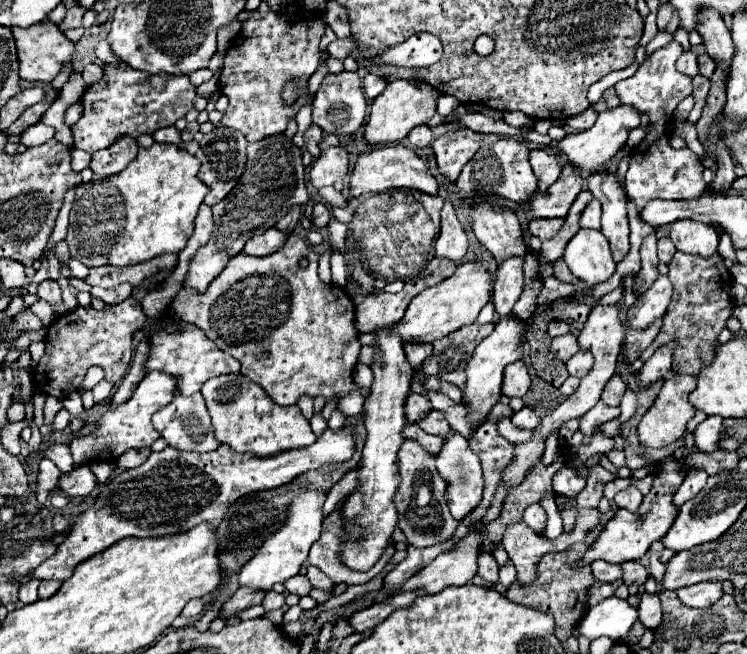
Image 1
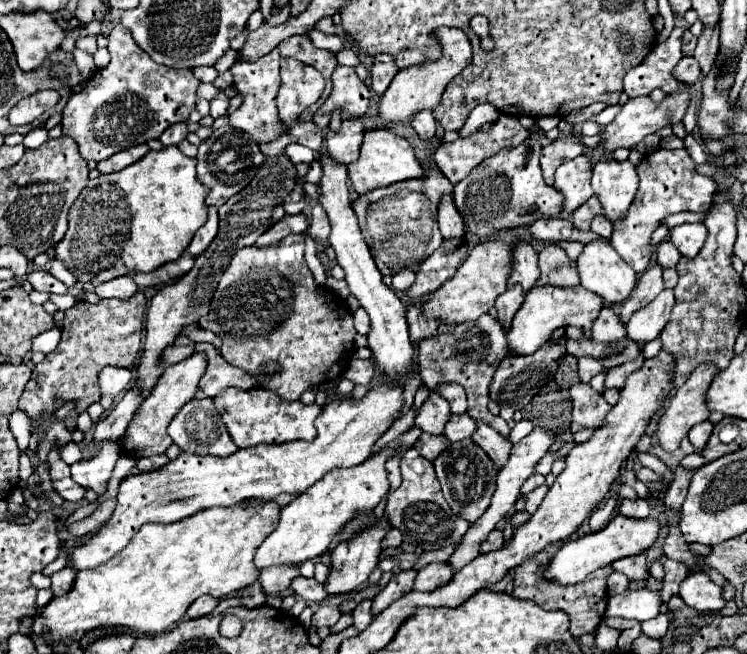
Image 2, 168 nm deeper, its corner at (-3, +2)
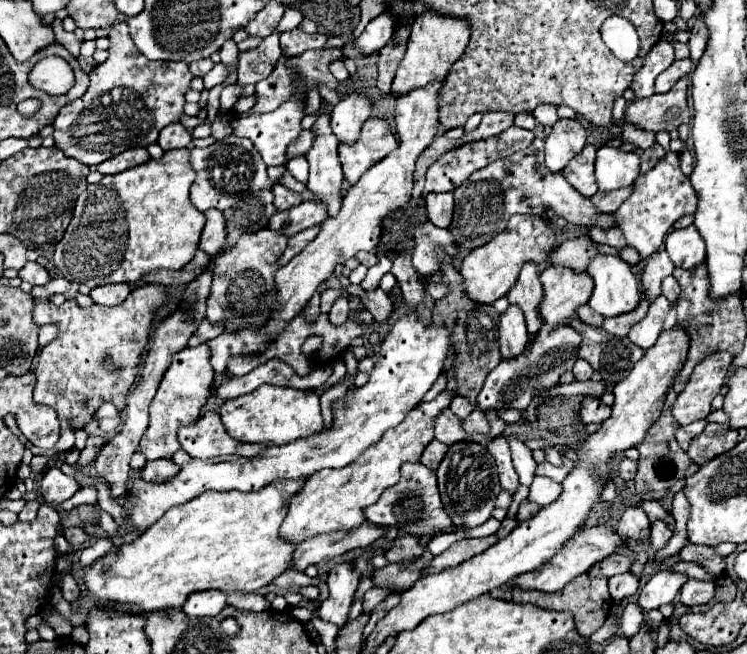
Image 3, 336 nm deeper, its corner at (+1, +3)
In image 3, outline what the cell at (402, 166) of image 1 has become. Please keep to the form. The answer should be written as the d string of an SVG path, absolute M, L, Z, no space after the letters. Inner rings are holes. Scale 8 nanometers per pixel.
M369 117L361 129L359 139L353 145L339 145L339 157L345 179L353 185L357 179L379 163L385 155L399 147L387 121Z

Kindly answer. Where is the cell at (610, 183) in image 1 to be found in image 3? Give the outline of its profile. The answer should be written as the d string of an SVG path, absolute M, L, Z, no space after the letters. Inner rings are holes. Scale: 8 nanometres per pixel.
M615 147L597 149L595 179L599 191L615 191L633 185L639 175L639 157Z

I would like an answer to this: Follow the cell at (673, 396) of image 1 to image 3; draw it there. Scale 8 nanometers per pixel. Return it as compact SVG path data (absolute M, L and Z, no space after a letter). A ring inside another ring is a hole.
M717 351L705 357L691 373L685 389L677 395L671 415L679 425L689 425L705 419L711 411L711 401L725 383L731 365L731 353Z

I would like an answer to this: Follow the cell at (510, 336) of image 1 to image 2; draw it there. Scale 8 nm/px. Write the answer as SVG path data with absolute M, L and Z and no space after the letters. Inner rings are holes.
M535 286L527 296L523 306L513 318L513 326L507 332L507 346L509 350L515 350L517 354L533 354L539 346L543 346L549 340L549 334L557 328L577 326L583 328L585 334L589 334L593 320L597 318L599 310L603 308L603 298L599 294L593 294L585 290L583 286L575 288L561 288L561 286Z

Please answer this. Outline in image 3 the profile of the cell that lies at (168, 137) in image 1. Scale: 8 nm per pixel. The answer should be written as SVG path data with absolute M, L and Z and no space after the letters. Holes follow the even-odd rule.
M177 121L177 123L171 123L167 125L161 133L159 133L159 141L163 151L169 151L169 149L179 149L179 147L189 147L191 143L191 135L187 133L187 129Z

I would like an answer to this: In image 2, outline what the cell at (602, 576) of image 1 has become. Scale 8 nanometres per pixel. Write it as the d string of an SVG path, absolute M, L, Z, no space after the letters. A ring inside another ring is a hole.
M613 572L613 574L609 576L607 584L609 584L609 592L611 592L611 594L621 594L621 592L627 590L629 578L627 578L625 574L621 574L621 572Z

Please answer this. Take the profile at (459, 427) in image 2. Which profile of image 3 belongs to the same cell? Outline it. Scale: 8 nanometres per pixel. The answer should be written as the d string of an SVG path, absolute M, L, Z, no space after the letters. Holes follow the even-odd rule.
M475 409L463 423L463 429L467 435L475 435L475 433L489 433L489 423L485 417L483 409Z

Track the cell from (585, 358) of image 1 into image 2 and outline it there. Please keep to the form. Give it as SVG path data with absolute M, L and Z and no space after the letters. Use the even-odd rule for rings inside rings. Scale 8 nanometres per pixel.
M581 358L579 360L579 378L581 378L581 382L589 382L595 374L599 374L603 368L601 368L601 364L599 364L599 360L595 360L595 358Z

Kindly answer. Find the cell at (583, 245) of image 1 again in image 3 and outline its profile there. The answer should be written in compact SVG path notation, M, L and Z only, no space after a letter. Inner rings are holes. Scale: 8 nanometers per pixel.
M595 255L589 261L587 275L595 281L589 305L603 317L615 317L637 307L641 299L639 283L627 265L617 255Z

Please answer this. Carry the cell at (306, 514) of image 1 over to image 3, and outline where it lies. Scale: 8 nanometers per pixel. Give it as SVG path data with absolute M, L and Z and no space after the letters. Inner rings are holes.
M439 393L433 401L417 405L397 427L385 431L381 441L371 445L353 465L341 469L321 469L311 475L301 491L291 499L289 511L279 529L281 539L293 545L299 545L311 537L335 533L335 531L351 531L367 523L365 509L373 505L381 493L399 481L399 467L405 461L419 461L425 445L433 439L433 417L445 409L453 393Z

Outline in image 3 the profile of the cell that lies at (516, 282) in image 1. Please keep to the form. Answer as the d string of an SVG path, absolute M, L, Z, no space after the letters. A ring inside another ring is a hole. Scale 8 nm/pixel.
M509 305L507 311L499 319L499 343L501 343L501 355L503 357L515 357L515 353L521 353L529 341L525 317L517 305Z

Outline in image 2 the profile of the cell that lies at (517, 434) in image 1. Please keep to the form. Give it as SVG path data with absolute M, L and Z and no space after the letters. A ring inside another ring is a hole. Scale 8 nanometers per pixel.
M485 314L479 320L473 322L461 322L457 326L449 326L447 322L439 322L437 334L433 338L427 338L419 344L419 370L425 386L429 386L433 392L441 384L455 382L461 384L467 392L467 402L469 402L469 416L481 422L487 422L493 426L501 436L509 436L511 428L505 420L499 416L493 416L487 410L489 404L489 384L491 378L499 366L499 362L505 358L505 332L497 318Z

